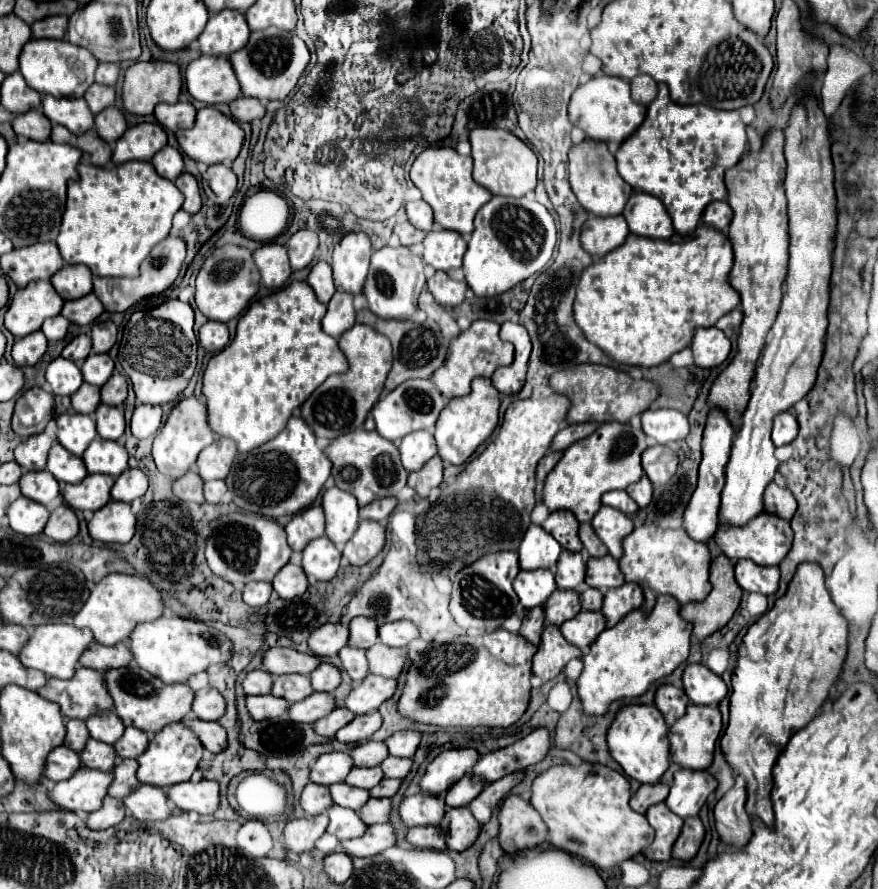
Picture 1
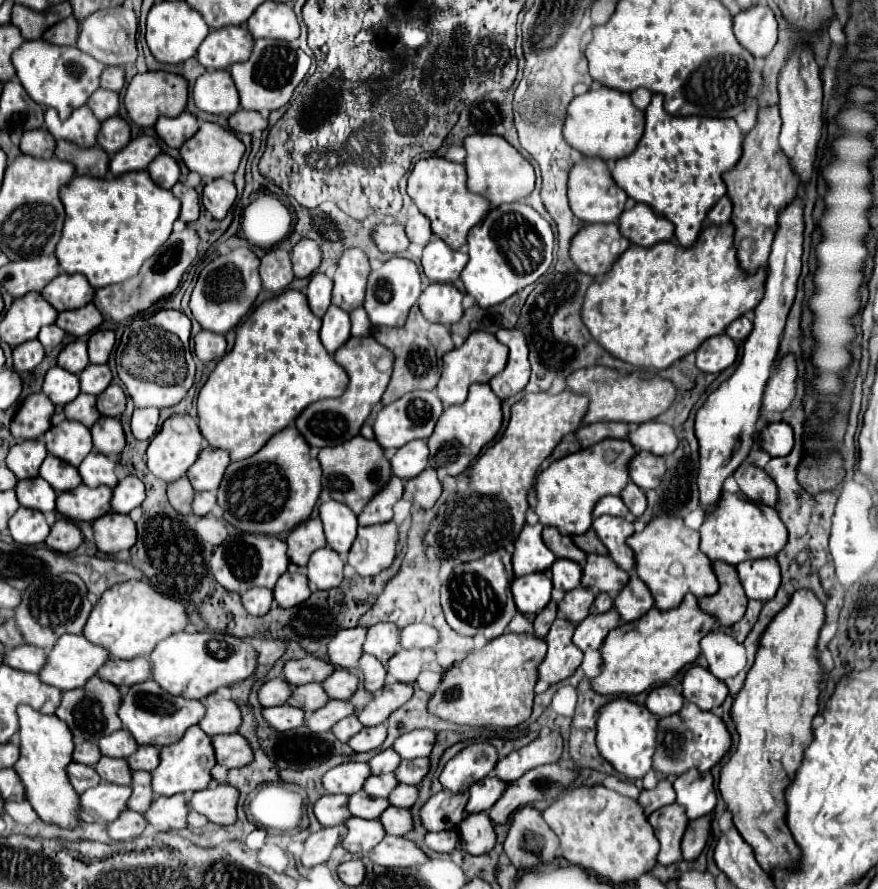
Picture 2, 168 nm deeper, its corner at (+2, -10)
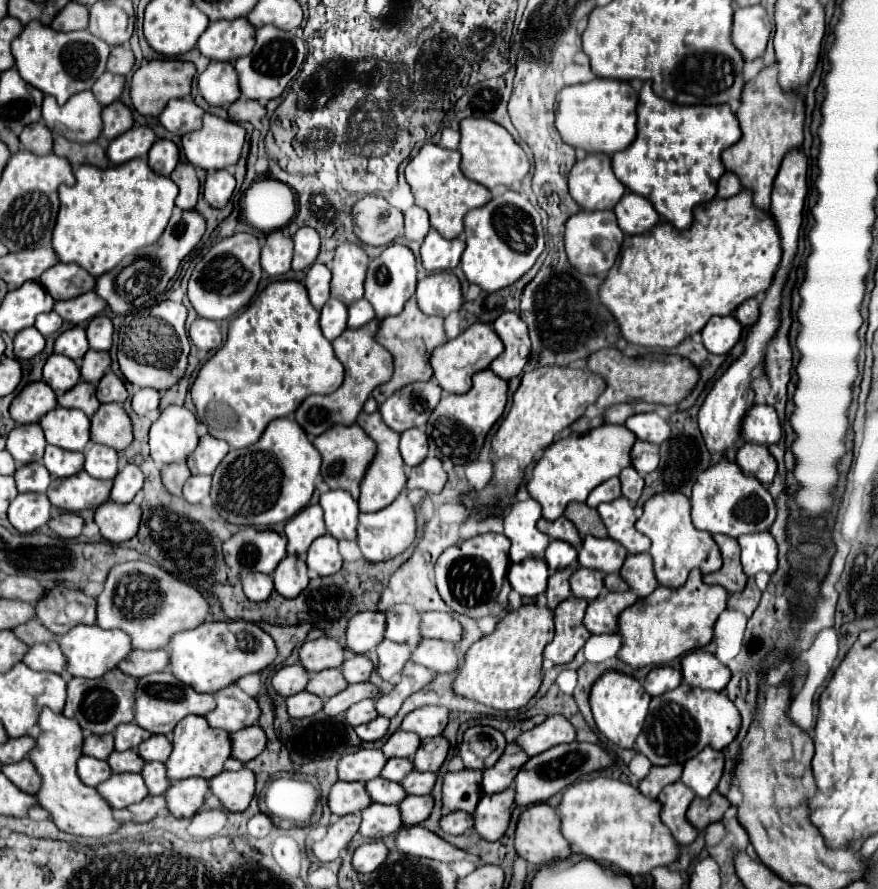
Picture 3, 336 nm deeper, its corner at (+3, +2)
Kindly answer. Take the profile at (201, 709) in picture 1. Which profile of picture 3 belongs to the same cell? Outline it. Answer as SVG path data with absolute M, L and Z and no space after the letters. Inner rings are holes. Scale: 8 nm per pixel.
M229 685L215 693L217 707L205 715L207 723L223 731L239 731L259 719L259 705L253 697L243 693L237 685Z

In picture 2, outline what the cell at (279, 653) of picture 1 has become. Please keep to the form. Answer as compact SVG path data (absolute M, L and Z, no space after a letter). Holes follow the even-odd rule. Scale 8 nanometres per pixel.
M306 655L298 661L288 661L284 667L284 679L290 685L304 685L304 683L322 683L326 677L334 673L334 665L328 661L322 661L314 655Z

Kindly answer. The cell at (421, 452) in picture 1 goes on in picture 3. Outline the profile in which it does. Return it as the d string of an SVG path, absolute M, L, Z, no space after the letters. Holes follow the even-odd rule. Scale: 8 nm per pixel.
M407 429L405 433L401 433L401 457L405 461L405 465L415 467L419 465L425 457L427 457L427 435L423 429Z

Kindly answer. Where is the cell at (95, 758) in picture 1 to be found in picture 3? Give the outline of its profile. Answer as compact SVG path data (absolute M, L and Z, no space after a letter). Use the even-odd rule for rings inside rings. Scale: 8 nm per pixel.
M113 751L107 759L109 767L113 773L125 773L125 771L133 771L133 773L139 773L141 767L145 765L145 761L137 755L137 751Z

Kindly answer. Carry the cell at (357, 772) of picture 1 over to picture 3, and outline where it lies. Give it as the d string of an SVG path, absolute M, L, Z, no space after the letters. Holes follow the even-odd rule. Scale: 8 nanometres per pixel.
M389 759L385 763L385 769L381 769L381 777L399 783L409 771L413 771L411 759Z

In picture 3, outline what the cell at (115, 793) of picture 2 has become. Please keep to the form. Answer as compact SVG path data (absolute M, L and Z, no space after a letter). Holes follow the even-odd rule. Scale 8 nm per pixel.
M113 773L97 785L97 793L115 809L129 807L147 795L145 781L139 773Z

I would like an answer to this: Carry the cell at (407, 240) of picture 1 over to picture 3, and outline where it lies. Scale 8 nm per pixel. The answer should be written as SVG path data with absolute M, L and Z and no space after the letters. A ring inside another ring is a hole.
M367 195L353 207L357 237L367 245L389 245L403 233L403 213L383 197Z

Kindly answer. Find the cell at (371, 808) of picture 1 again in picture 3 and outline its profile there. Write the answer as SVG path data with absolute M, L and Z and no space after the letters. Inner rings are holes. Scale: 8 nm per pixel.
M407 795L401 803L399 803L399 813L401 813L401 821L403 825L419 825L423 823L429 813L433 809L433 797L431 795Z

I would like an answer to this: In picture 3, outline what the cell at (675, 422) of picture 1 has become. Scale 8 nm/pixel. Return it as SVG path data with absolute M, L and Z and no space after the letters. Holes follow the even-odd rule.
M639 413L629 417L629 421L625 421L625 427L631 429L637 439L649 441L649 443L663 443L669 439L669 425L663 417L659 417L657 413Z

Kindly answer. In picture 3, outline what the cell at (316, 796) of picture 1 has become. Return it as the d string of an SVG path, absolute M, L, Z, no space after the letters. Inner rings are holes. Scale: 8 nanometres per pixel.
M337 781L329 791L327 803L335 815L347 815L365 809L371 803L371 799L365 791L365 783Z

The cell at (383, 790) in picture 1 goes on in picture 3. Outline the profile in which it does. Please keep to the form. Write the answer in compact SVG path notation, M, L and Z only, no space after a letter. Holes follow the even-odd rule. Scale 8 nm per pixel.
M411 771L401 781L401 787L405 789L407 795L427 795L427 793L431 793L433 783L435 783L435 773L417 773L417 771Z

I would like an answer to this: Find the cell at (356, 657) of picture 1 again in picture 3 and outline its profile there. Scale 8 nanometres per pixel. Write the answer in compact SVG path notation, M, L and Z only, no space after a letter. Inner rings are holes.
M383 639L383 641L375 647L375 653L377 653L377 661L379 661L379 663L377 663L377 673L379 673L379 677L381 677L383 681L391 681L391 679L403 669L403 665L409 661L411 647Z

